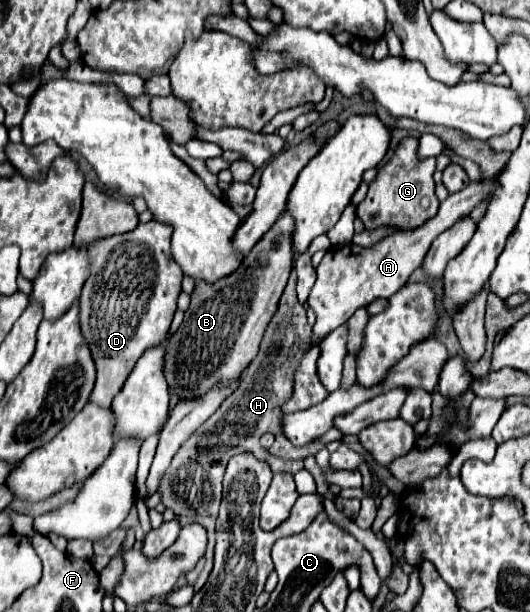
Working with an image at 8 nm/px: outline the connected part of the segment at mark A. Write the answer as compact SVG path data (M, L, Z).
M485 178L479 184L469 184L467 188L447 196L447 200L441 202L439 206L437 216L427 220L425 226L417 230L395 232L391 236L385 236L381 242L377 242L371 248L361 248L355 244L347 244L343 248L329 248L317 268L317 282L307 300L317 314L317 320L313 324L313 344L319 344L331 330L345 324L355 314L355 310L369 306L377 298L391 298L409 280L411 272L423 264L423 258L431 242L441 232L451 228L459 218L471 214L477 202L493 194L495 186L497 186L495 178L493 180Z

